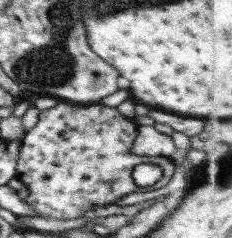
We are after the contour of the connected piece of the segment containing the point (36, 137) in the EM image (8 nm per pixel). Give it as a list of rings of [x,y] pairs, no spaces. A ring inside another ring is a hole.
[[[59,101],[59,103],[50,109],[42,110],[39,115],[39,121],[36,127],[32,127],[30,131],[26,133],[21,139],[21,148],[18,158],[18,163],[16,166],[17,174],[16,178],[20,179],[22,183],[27,187],[29,195],[23,200],[29,203],[33,207],[33,215],[38,217],[45,217],[46,219],[76,219],[76,217],[81,217],[84,215],[92,215],[93,211],[98,207],[104,207],[104,205],[114,204],[117,199],[124,197],[130,193],[134,192],[148,192],[156,191],[165,185],[172,179],[175,172],[175,163],[170,159],[170,157],[156,157],[156,156],[139,156],[132,153],[132,146],[134,140],[136,140],[136,135],[138,134],[138,125],[131,118],[127,118],[118,112],[117,108],[108,107],[102,103],[81,105],[67,103],[66,101]],[[141,163],[151,163],[154,165],[159,165],[163,171],[162,177],[150,187],[138,187],[136,182],[132,179],[132,174],[134,167],[140,165]]]

